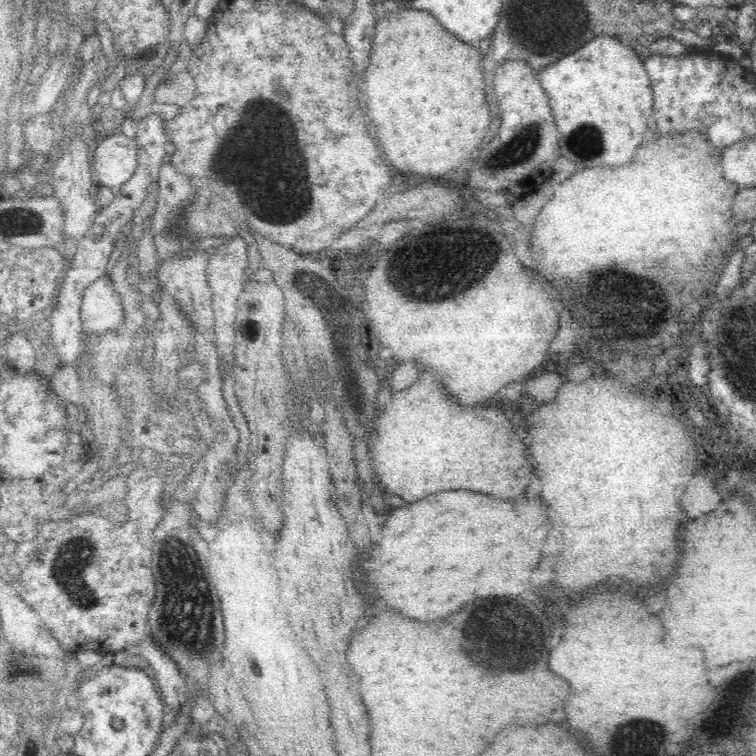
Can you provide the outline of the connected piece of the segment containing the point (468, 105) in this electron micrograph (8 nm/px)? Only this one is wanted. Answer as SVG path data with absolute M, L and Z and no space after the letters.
M406 9L396 10L394 14L383 10L382 14L378 18L374 33L374 44L372 44L372 52L370 53L367 67L364 72L364 86L366 86L366 108L368 108L368 116L370 116L370 122L372 122L372 130L376 132L376 140L382 144L382 150L384 154L388 156L390 164L394 164L396 168L404 170L404 172L418 172L418 174L430 174L430 176L440 176L440 174L446 174L450 172L452 168L460 166L462 160L470 158L472 150L480 146L480 142L486 138L486 128L490 126L490 108L488 108L488 102L484 100L484 88L486 84L482 82L482 72L480 72L480 62L482 62L482 56L476 48L456 40L450 32L446 32L436 18L432 18L428 12L424 10Z

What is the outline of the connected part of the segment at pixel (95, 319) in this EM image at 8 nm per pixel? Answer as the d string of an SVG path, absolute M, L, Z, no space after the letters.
M111 276L96 280L88 290L84 290L82 298L82 322L84 330L102 332L114 330L124 320L124 310L120 304L120 296L114 292L116 284L112 284Z

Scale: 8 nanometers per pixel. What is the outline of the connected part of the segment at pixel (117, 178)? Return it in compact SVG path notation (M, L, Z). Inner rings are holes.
M125 133L114 134L98 140L98 146L93 144L92 148L92 171L98 176L100 186L108 188L121 187L135 173L138 166L138 146L136 138L126 138Z

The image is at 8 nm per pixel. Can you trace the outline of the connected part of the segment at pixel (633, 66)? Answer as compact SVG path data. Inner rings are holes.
M598 36L574 54L544 68L538 80L550 98L556 126L560 130L560 152L564 158L582 169L592 166L622 166L632 160L636 148L642 144L644 132L648 128L648 118L652 116L653 94L644 64L632 48L622 46L617 38Z

